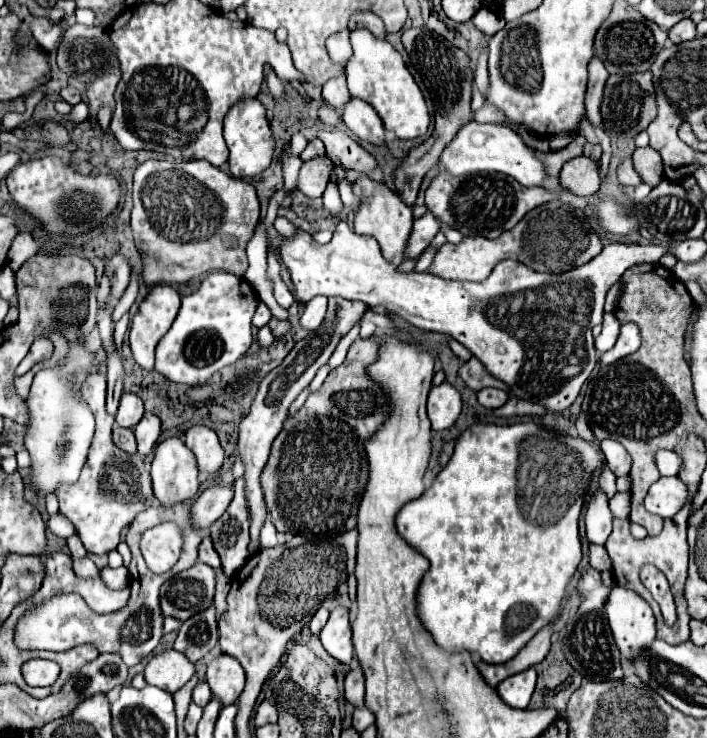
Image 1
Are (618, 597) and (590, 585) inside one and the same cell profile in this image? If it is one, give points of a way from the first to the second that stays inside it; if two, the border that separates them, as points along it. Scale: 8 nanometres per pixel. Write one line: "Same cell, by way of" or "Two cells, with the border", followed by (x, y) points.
Two cells, with the border (610, 587), (610, 592), (605, 602), (605, 612), (613, 638), (620, 650), (621, 660), (624, 662)

